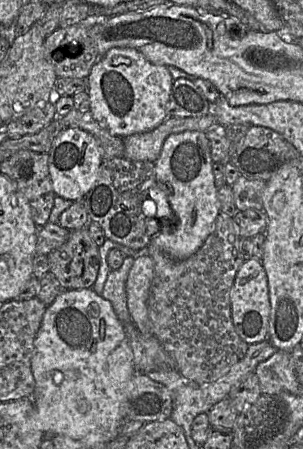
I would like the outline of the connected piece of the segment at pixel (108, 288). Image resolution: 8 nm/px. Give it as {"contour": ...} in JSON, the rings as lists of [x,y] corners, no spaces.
{"contour":[[[125,256],[119,269],[111,269],[101,294],[104,299],[111,302],[117,317],[123,325],[133,322],[127,321],[132,319],[127,307],[126,281],[134,260],[133,256]]]}

